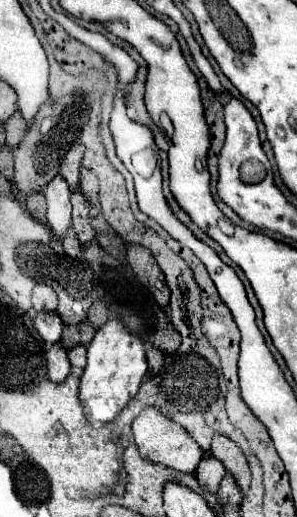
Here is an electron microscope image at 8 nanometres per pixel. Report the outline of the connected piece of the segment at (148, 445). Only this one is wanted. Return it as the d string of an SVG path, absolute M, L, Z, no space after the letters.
M146 406L132 424L132 432L136 438L136 444L140 448L142 458L150 460L150 462L160 462L164 466L182 470L182 472L196 472L196 466L200 464L204 450L200 448L200 444L188 434L188 430L180 424L176 424L174 420L170 420L168 416L164 416L160 410L156 410L156 406Z

